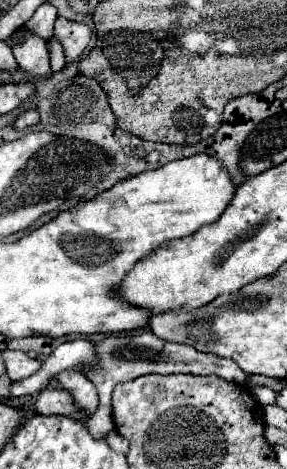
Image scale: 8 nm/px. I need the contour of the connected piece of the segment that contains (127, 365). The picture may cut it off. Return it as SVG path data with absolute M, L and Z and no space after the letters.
M153 333L109 337L109 339L103 339L101 343L97 343L97 349L99 349L99 357L101 357L103 365L99 365L99 369L91 369L91 373L87 373L87 377L93 381L93 385L97 387L97 393L99 393L99 409L91 417L91 421L87 423L87 429L93 435L93 439L103 439L109 431L113 431L111 393L113 393L117 383L133 381L139 375L149 375L149 373L159 373L159 375L171 375L171 373L217 375L229 383L239 383L239 385L245 385L251 379L249 373L239 369L239 365L235 365L235 361L231 361L227 357L219 357L213 353L201 353L191 345L179 345L179 343L163 341L163 339L155 337Z

